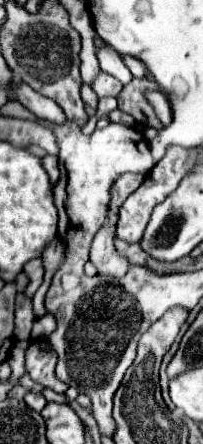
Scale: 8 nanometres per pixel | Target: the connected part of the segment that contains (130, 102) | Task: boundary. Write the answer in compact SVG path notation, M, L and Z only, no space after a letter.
M133 78L117 96L119 100L119 110L131 114L139 124L147 120L147 126L153 126L157 130L163 128L161 120L155 116L153 106L147 102L145 94L151 90L161 90L157 82L151 82L149 78Z

